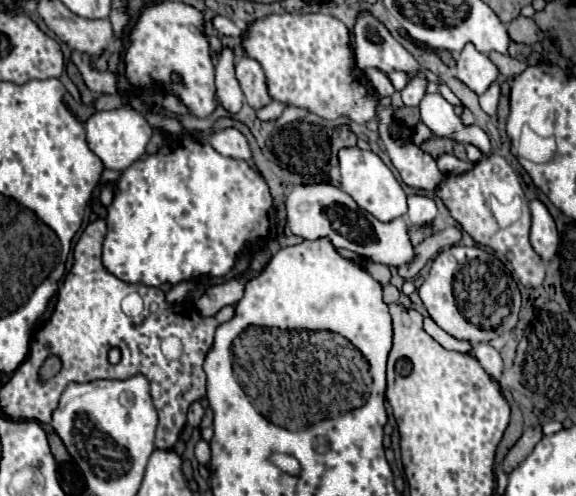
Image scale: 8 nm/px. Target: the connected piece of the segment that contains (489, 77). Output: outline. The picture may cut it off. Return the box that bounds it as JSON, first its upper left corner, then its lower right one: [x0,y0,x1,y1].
[456,44,498,94]

